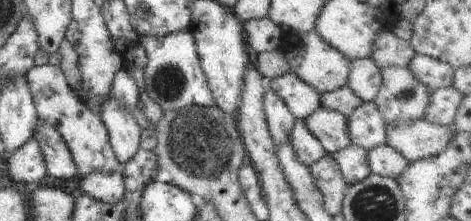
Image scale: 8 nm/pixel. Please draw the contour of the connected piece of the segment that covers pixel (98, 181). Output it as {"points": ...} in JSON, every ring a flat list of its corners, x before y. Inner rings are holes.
{"points":[[120,172,91,173,80,184,85,195,104,203,115,204,125,196,124,178]]}

